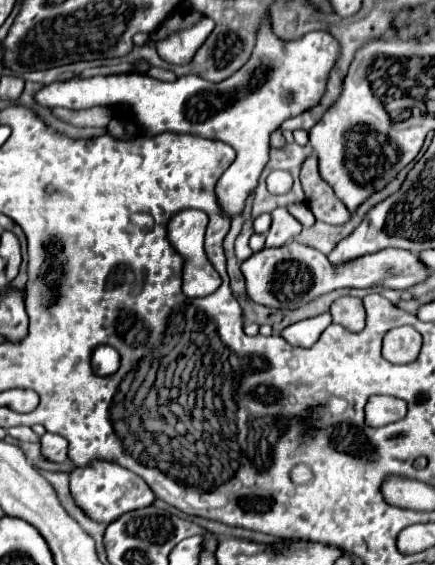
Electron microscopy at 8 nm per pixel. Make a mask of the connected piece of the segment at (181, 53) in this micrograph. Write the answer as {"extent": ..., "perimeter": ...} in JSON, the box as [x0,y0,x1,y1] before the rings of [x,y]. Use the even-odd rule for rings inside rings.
{"extent":[157,17,215,65],"perimeter":[[[203,17],[193,27],[183,29],[177,35],[171,35],[169,39],[157,43],[157,51],[159,51],[161,59],[165,59],[167,63],[187,65],[193,61],[195,53],[199,51],[199,47],[205,43],[205,39],[211,35],[213,29],[215,29],[213,19]]]}

